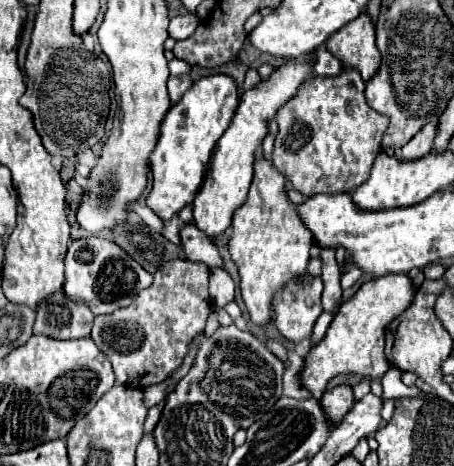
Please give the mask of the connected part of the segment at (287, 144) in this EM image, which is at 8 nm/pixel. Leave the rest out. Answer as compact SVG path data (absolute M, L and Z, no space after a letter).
M346 68L338 76L310 76L310 80L302 82L298 86L296 96L284 104L278 114L278 134L274 140L274 154L272 162L276 170L280 170L286 178L290 188L302 192L304 196L314 196L314 194L340 194L340 192L352 192L360 184L364 184L370 176L370 168L380 154L382 148L382 136L388 128L386 116L380 112L374 112L366 104L364 96L364 80L350 68Z

